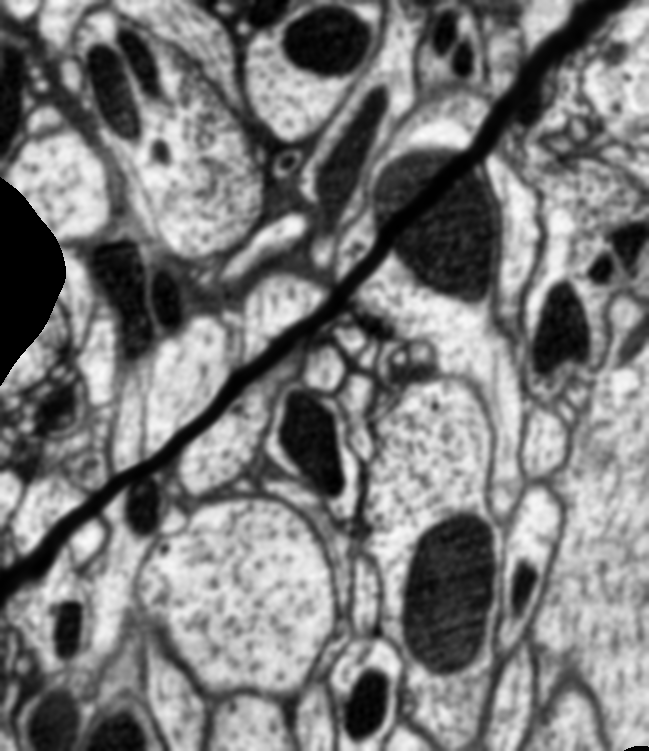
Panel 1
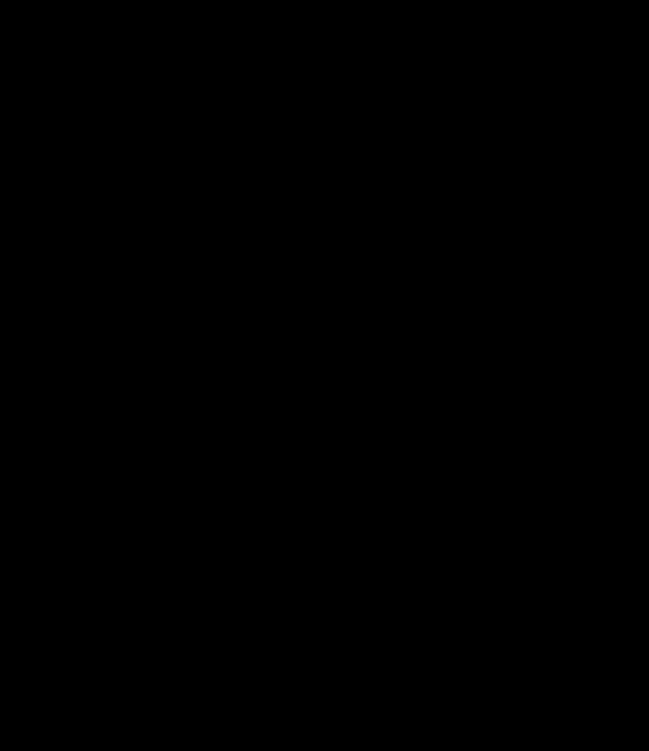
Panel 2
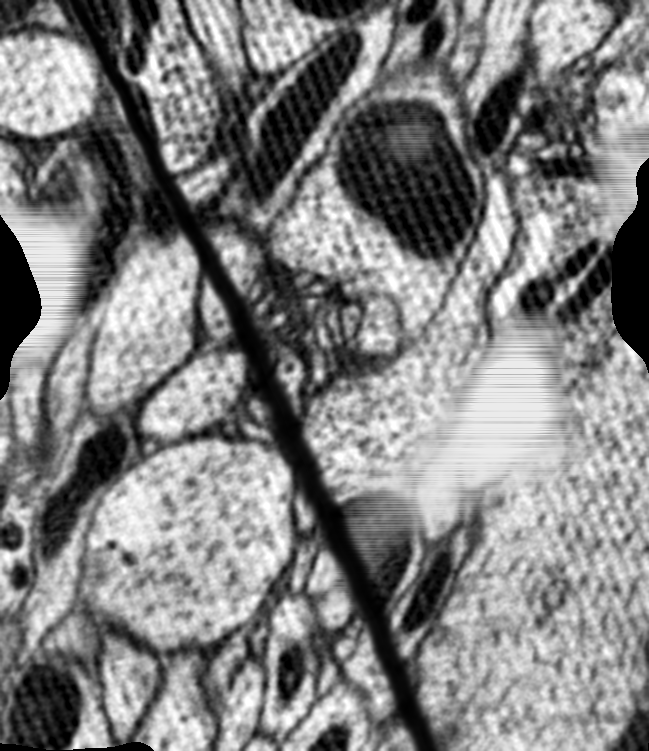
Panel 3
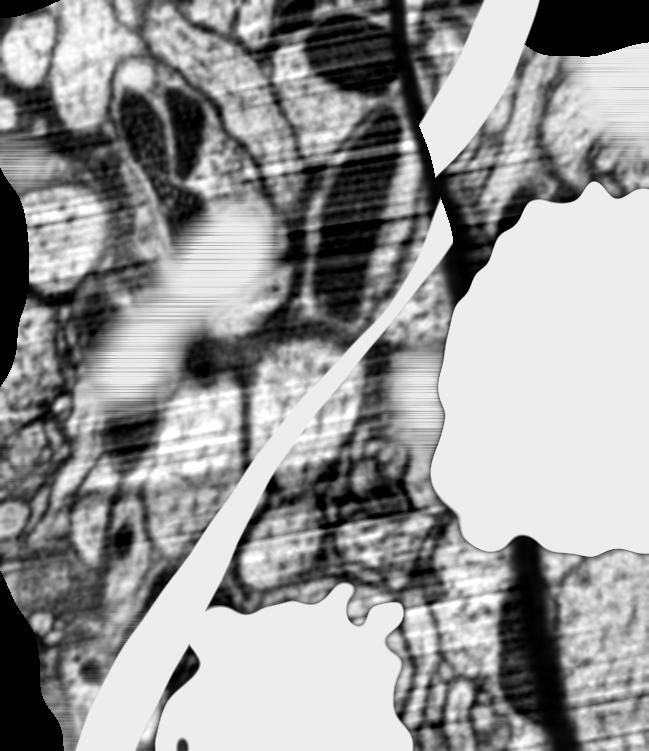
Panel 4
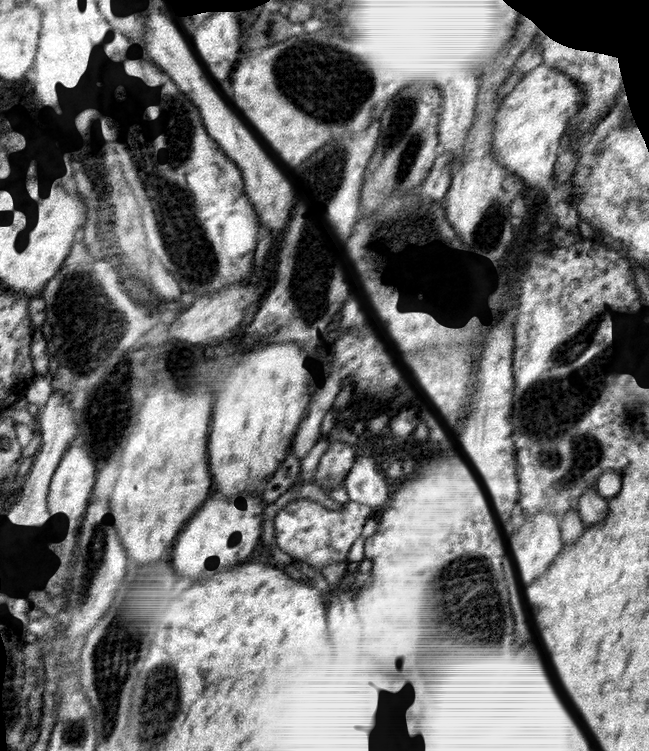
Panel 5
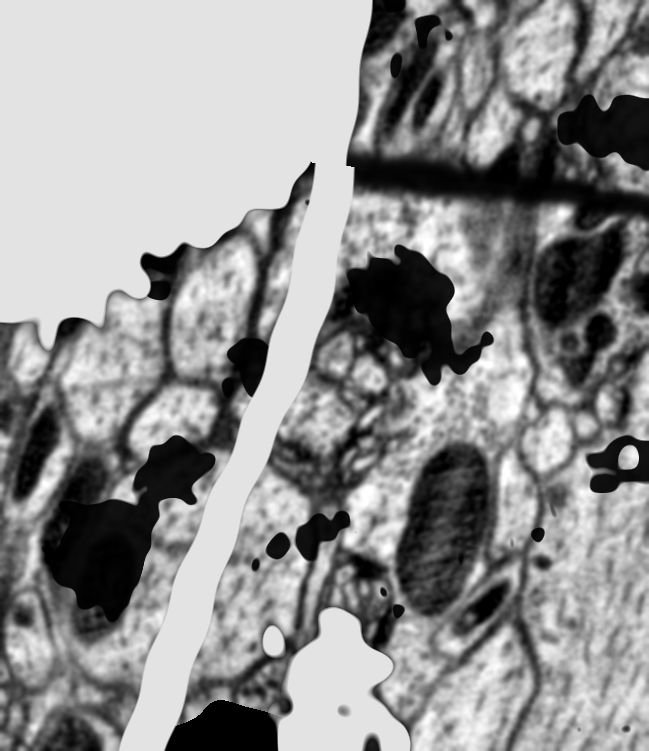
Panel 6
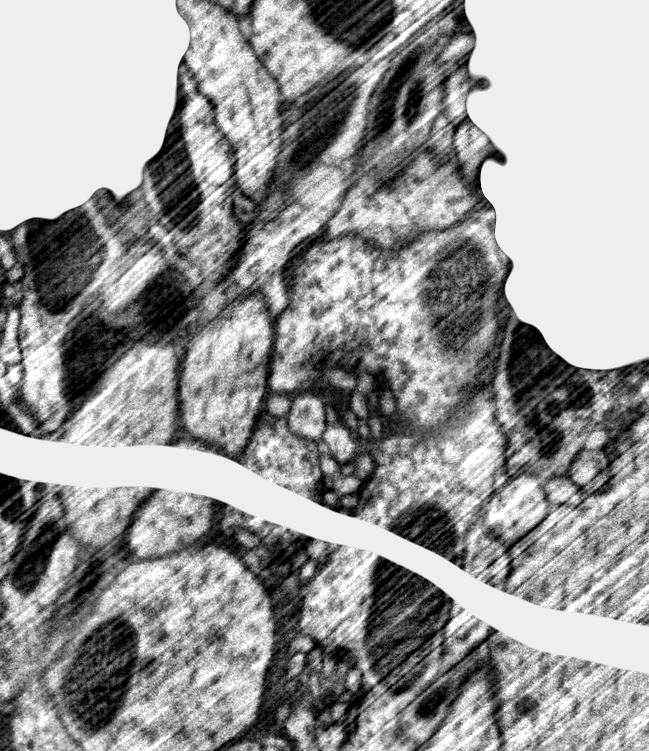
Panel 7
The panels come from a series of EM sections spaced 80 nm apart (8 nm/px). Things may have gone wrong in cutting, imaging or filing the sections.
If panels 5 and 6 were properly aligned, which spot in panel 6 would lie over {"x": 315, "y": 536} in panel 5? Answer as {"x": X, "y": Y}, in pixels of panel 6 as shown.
{"x": 310, "y": 420}

